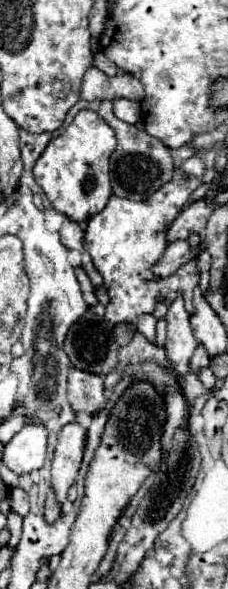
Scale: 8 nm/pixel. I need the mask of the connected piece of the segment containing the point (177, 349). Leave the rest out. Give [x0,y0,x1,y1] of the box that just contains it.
[165,295,197,377]

